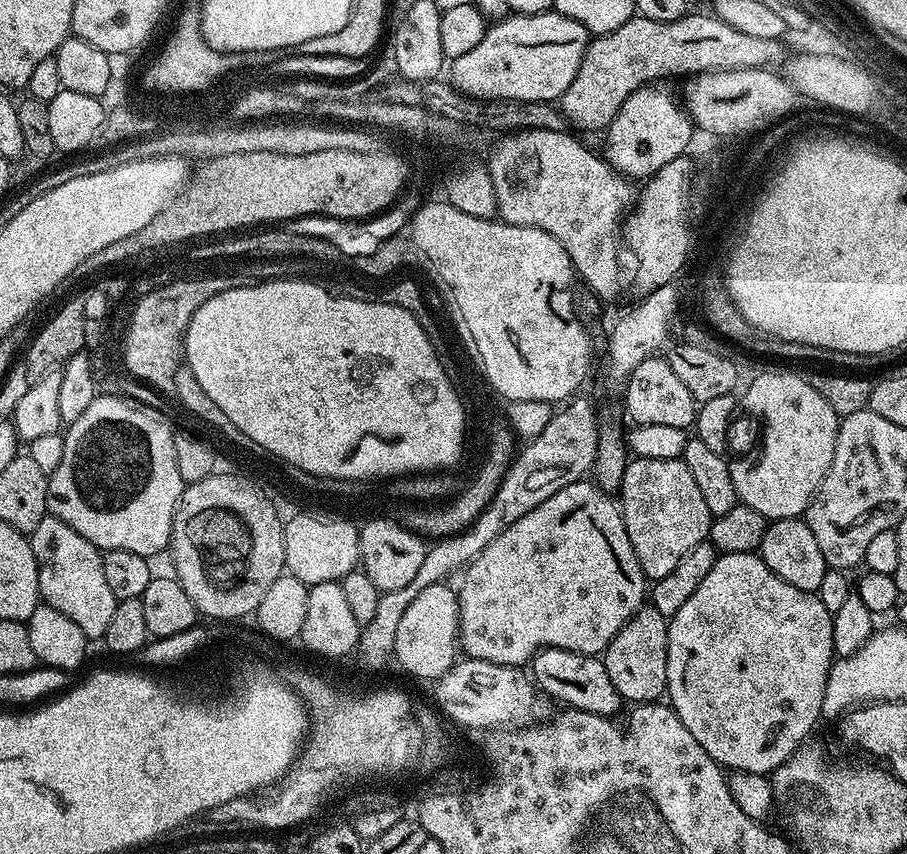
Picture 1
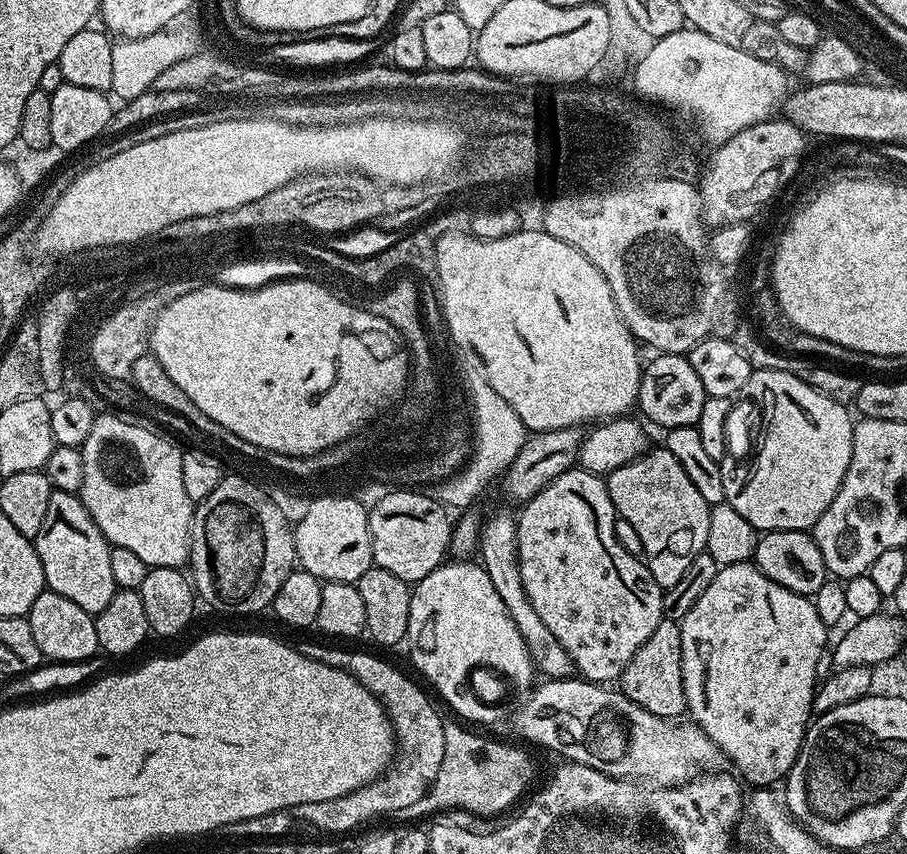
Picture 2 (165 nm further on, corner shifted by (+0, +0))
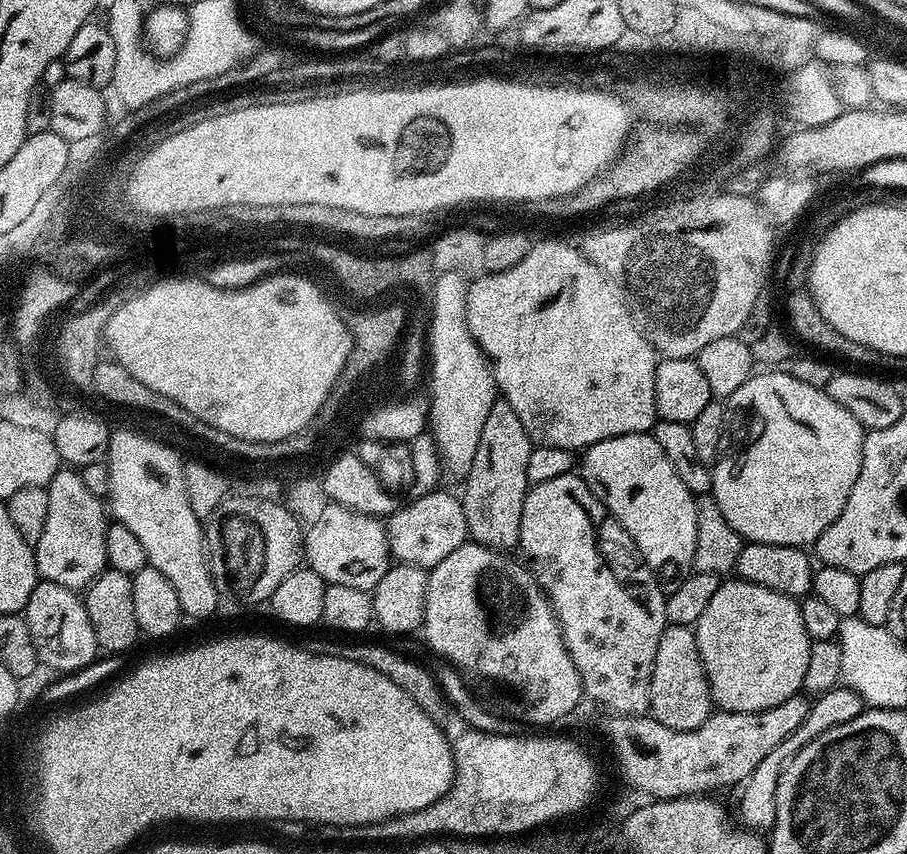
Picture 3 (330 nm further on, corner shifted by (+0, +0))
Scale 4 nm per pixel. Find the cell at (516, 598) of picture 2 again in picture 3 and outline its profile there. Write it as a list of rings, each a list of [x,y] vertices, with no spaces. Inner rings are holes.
[[[502,398],[493,400],[490,414],[486,414],[486,423],[482,426],[482,438],[478,438],[478,450],[474,450],[474,462],[470,462],[470,470],[462,478],[466,526],[475,543],[501,554],[511,553],[511,548],[520,548],[522,506],[530,487],[526,466],[533,447],[526,426],[522,426],[522,418],[514,414],[514,406]]]

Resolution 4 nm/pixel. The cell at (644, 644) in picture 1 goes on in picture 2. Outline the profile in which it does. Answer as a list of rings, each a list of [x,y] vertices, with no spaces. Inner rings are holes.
[[[661,620],[658,630],[638,646],[634,658],[626,666],[618,681],[619,691],[630,702],[650,710],[650,714],[665,718],[680,718],[685,715],[684,687],[682,686],[682,638],[680,626],[675,620]]]

